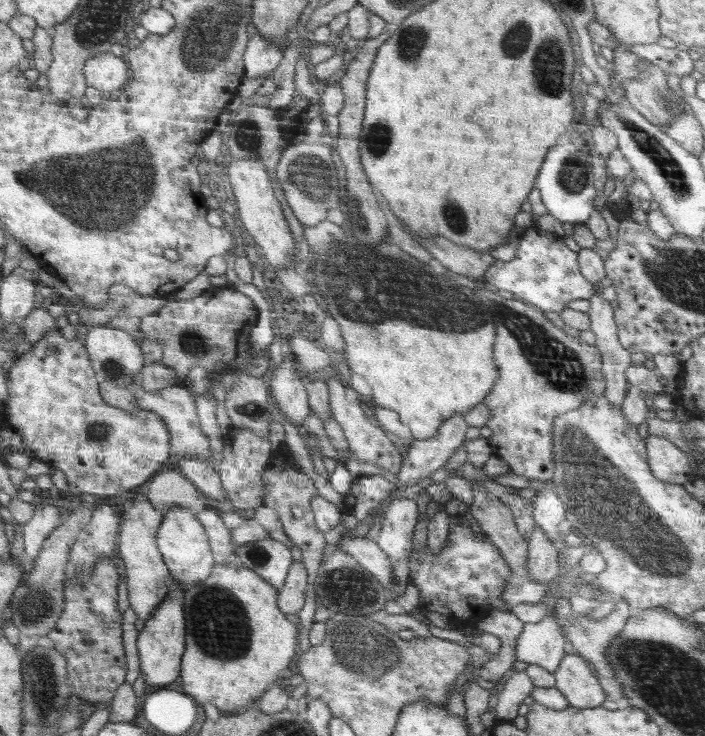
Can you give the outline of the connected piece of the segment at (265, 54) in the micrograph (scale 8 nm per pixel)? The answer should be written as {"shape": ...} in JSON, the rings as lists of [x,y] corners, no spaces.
{"shape":[[[259,33],[251,36],[245,53],[248,80],[254,80],[259,76],[270,76],[272,70],[282,61],[283,52],[273,45],[270,44],[270,40],[262,38]]]}

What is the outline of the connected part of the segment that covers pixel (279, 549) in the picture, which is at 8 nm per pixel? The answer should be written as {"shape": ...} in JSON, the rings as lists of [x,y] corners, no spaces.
{"shape":[[[272,538],[245,542],[237,548],[235,556],[244,568],[256,571],[278,590],[285,584],[292,565],[286,544]]]}

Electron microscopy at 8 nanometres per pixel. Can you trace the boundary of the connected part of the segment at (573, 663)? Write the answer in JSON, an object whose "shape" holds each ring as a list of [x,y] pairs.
{"shape":[[[565,654],[553,675],[555,687],[564,694],[570,707],[589,709],[604,702],[605,691],[601,683],[580,655]]]}

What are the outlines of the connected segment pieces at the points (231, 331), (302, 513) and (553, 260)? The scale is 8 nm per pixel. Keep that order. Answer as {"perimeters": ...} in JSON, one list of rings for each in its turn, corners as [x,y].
{"perimeters":[[[[210,287],[199,296],[187,300],[170,301],[161,310],[141,318],[140,330],[146,334],[150,340],[156,340],[162,348],[162,360],[167,367],[177,372],[177,377],[184,380],[196,366],[204,368],[208,373],[216,368],[216,362],[226,360],[226,367],[229,370],[246,370],[252,377],[260,378],[268,370],[268,358],[260,351],[258,356],[253,354],[252,333],[256,328],[256,320],[259,320],[258,308],[256,304],[244,296],[242,292],[234,288]]],[[[288,447],[282,448],[278,454],[272,455],[268,460],[266,467],[262,470],[262,483],[264,483],[264,489],[266,489],[266,494],[262,498],[263,506],[278,512],[280,523],[284,526],[288,538],[295,544],[298,558],[307,570],[308,590],[306,590],[306,600],[304,600],[304,606],[298,613],[300,627],[302,628],[302,638],[300,638],[298,652],[304,654],[304,651],[311,646],[310,640],[308,640],[308,632],[310,632],[314,623],[313,618],[316,612],[315,578],[318,576],[320,565],[330,550],[326,539],[324,539],[324,533],[316,527],[312,507],[310,506],[312,498],[319,495],[318,488],[314,487],[314,481],[308,475],[300,471],[300,467]]],[[[532,227],[526,231],[526,237],[522,238],[521,246],[518,246],[517,258],[510,262],[495,263],[486,274],[486,279],[482,284],[486,285],[495,292],[508,291],[514,295],[514,299],[523,301],[528,305],[543,312],[562,313],[570,305],[572,300],[587,300],[594,295],[595,288],[593,284],[580,274],[581,266],[579,265],[580,255],[566,248],[566,244],[559,238],[550,238],[550,233],[540,228]]]]}

